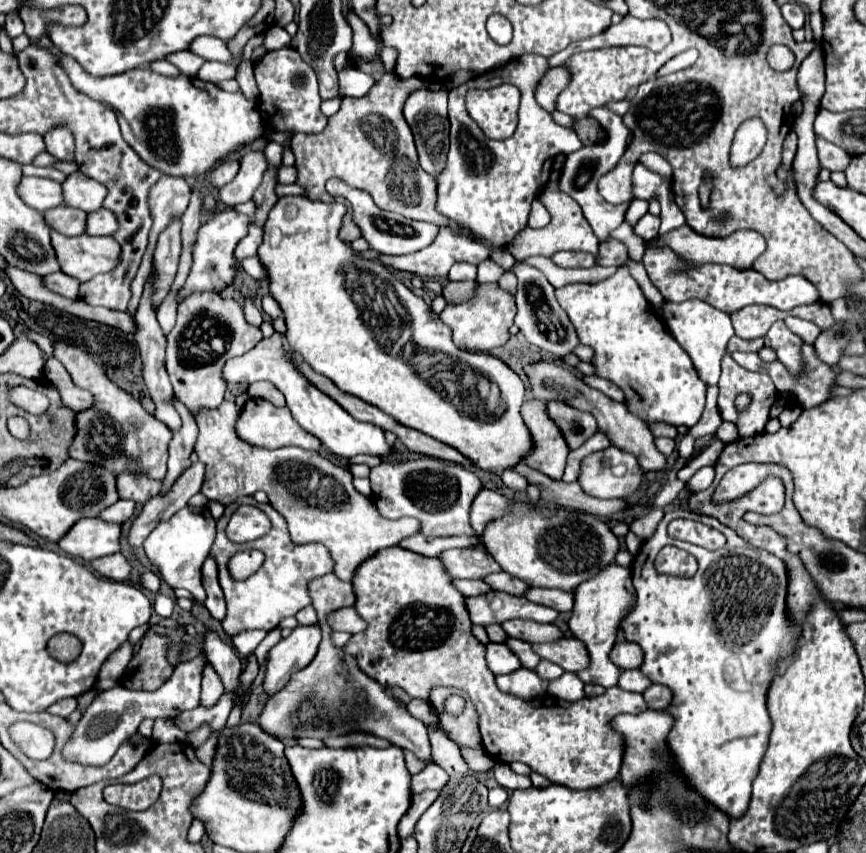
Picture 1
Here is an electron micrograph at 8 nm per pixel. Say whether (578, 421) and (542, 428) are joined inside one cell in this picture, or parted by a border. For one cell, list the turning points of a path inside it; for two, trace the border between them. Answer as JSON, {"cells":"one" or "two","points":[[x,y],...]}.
{"cells":"two","points":[[545,403],[546,415],[549,415],[550,421],[553,421],[554,425],[557,425],[558,431],[561,431],[562,437],[565,439],[570,450]]}

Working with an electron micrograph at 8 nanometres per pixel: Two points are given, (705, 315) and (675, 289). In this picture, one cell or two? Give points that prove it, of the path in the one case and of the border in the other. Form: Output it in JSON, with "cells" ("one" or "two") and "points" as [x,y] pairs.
{"cells":"two","points":[[642,262],[649,280],[661,292],[662,297],[666,301],[679,303],[690,299],[699,299],[708,302],[717,310],[729,313]]}

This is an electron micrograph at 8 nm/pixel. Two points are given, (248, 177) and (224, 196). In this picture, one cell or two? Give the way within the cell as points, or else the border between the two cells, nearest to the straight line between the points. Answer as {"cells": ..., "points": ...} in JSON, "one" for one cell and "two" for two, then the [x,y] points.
{"cells":"one","points":[[241,195]]}

